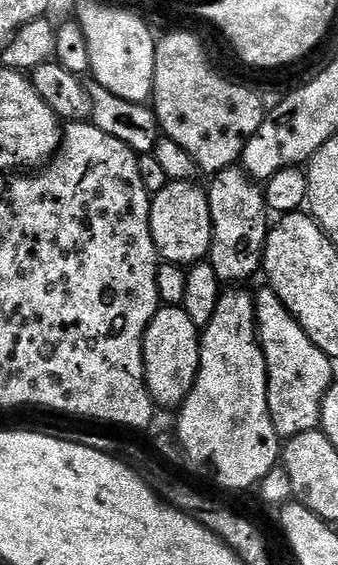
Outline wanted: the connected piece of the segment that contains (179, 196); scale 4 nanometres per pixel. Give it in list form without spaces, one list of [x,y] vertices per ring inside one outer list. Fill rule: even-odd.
[[[192,180],[170,181],[163,191],[152,194],[149,206],[149,226],[157,252],[168,264],[192,267],[204,262],[213,242],[213,224],[209,194]]]

